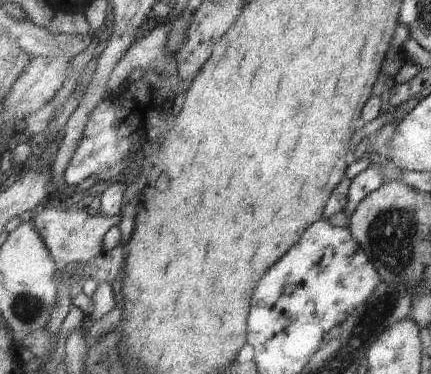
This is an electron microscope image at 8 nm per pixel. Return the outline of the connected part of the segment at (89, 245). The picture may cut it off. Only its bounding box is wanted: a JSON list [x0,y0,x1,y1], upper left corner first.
[33,208,121,271]

